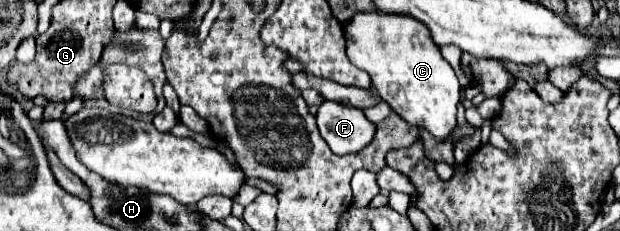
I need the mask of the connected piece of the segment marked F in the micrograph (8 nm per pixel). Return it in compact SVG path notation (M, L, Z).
M323 102L319 106L317 126L333 154L339 156L363 150L373 140L375 130L375 124L371 124L361 110L337 102Z

